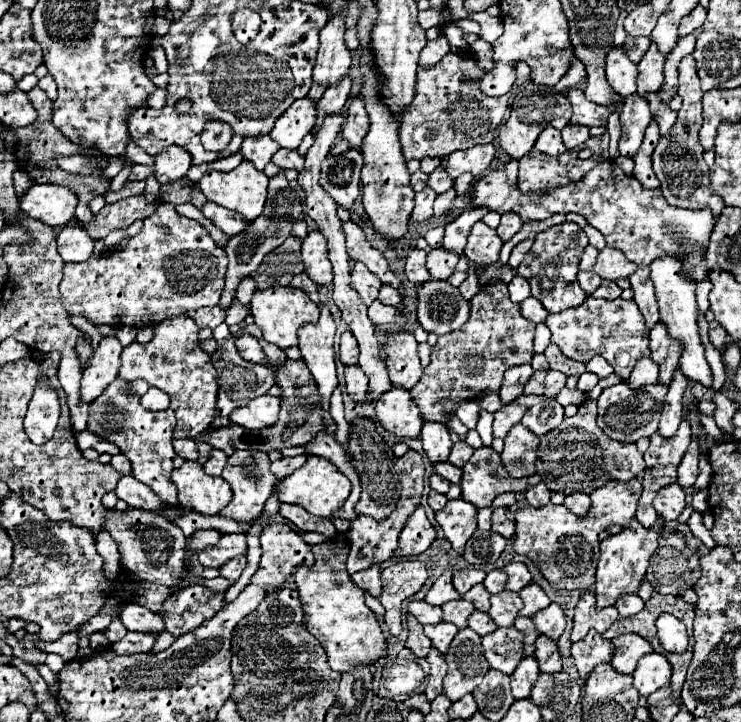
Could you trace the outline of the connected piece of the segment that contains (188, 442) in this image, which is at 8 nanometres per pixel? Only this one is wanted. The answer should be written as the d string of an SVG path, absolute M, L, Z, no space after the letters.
M190 438L173 439L175 453L187 461L197 461L197 447L195 441Z

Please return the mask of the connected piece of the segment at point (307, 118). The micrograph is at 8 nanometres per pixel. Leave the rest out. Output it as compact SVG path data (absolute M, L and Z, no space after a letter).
M307 97L297 99L273 125L273 131L269 133L273 141L277 141L281 147L297 149L307 133L311 133L315 125L315 103L311 103Z

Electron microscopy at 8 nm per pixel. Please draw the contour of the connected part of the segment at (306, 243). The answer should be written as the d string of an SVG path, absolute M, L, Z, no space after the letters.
M309 231L301 245L301 257L305 263L305 273L317 285L329 285L333 279L333 267L329 261L327 239L323 239L321 231Z

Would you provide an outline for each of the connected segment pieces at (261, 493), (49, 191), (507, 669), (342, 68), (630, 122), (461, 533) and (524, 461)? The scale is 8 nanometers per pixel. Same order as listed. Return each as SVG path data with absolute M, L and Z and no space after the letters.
M235 451L229 457L229 461L223 469L223 475L221 475L225 481L229 481L231 489L233 489L233 499L223 511L219 511L219 515L221 517L231 517L235 521L245 521L245 523L251 523L253 519L257 519L261 515L261 509L263 509L265 501L271 497L273 487L277 483L275 475L271 475L269 467L271 467L271 461L269 461L267 453Z
M35 183L19 197L19 207L31 219L37 219L49 227L61 227L75 217L77 197L65 187Z
M495 629L491 635L483 637L483 653L491 669L511 675L517 663L525 657L523 653L523 633L509 629Z
M341 15L327 21L321 29L321 47L317 53L317 63L313 67L313 83L317 85L335 85L343 75L349 73L351 55L343 41L345 19Z
M629 95L621 109L621 139L619 139L619 155L633 159L641 147L643 133L651 121L651 109L645 99L639 95Z
M453 499L443 511L435 513L435 519L445 537L451 541L453 549L463 553L467 539L477 529L477 507L473 503L465 503L463 499Z
M521 423L511 427L505 437L505 449L501 453L503 465L509 475L525 477L535 473L535 451L539 445L539 437L531 435Z

